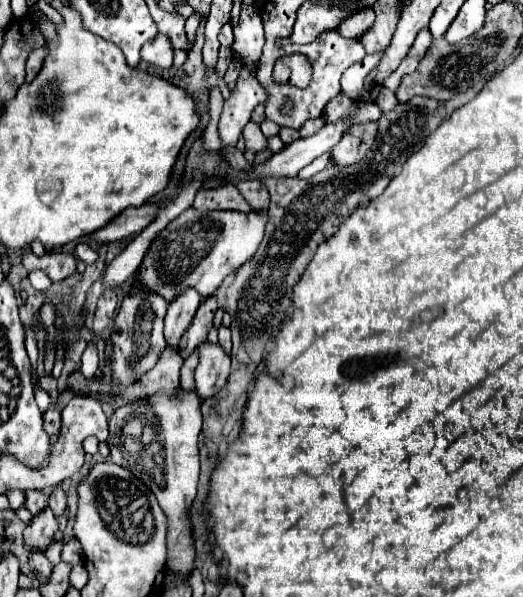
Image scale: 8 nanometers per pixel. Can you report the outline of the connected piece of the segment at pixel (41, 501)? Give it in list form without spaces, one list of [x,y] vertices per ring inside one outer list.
[[[29,489],[29,491],[25,491],[25,495],[27,495],[27,503],[25,503],[25,507],[27,507],[33,515],[39,515],[39,513],[47,507],[47,499],[49,499],[49,495],[45,495],[43,491]]]

